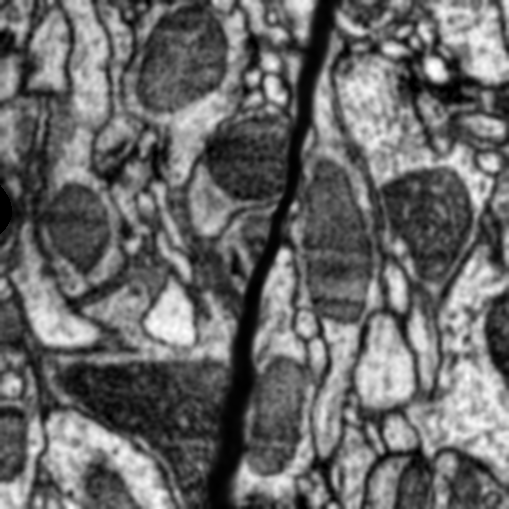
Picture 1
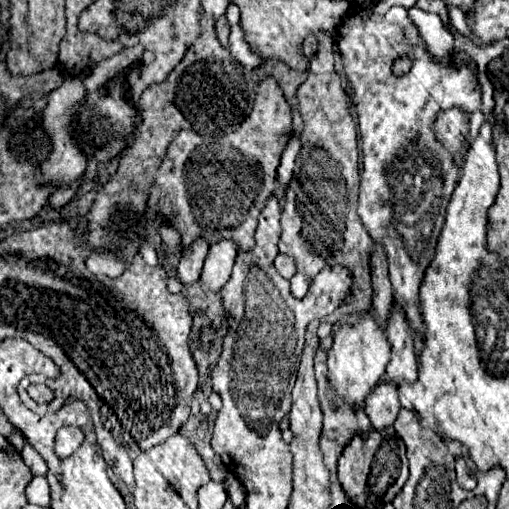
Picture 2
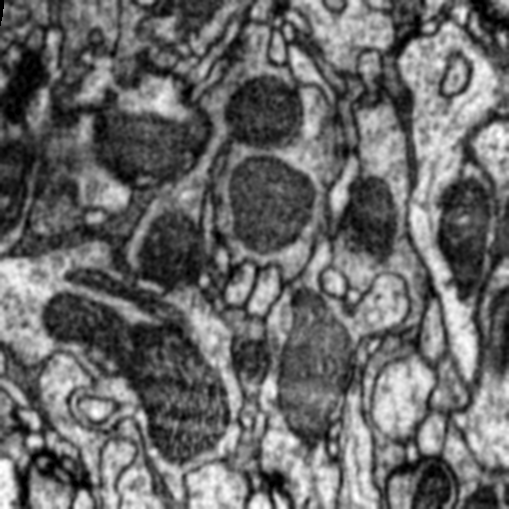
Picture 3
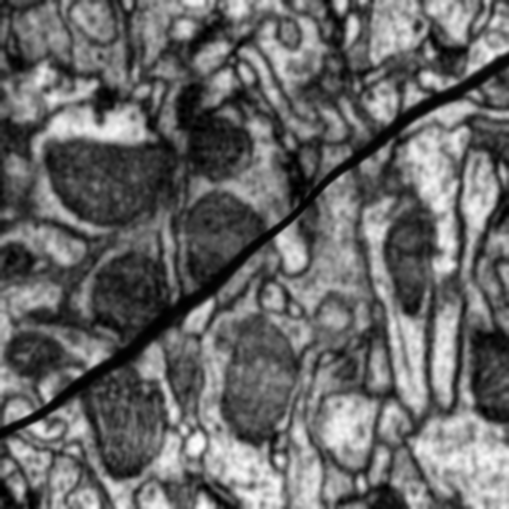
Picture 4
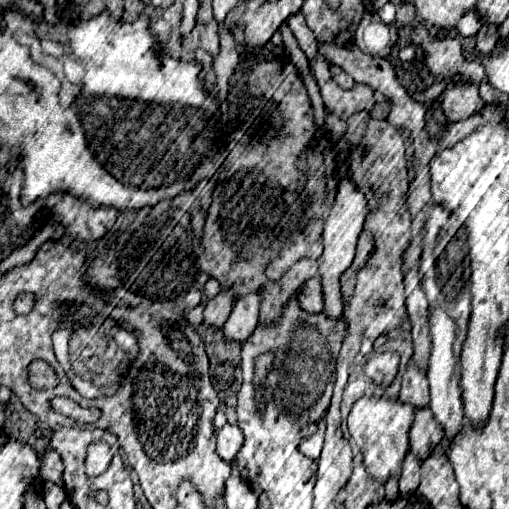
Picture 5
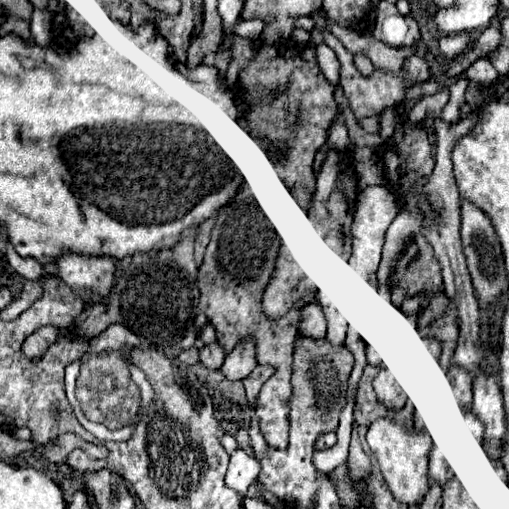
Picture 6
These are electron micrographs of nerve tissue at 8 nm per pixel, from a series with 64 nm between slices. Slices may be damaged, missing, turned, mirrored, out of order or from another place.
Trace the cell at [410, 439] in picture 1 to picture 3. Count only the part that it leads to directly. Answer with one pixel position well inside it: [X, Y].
[430, 436]

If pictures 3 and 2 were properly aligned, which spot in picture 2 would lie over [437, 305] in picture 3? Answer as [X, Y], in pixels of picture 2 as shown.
[387, 288]

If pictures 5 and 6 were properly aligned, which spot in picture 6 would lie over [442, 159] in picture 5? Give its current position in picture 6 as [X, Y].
[465, 148]

